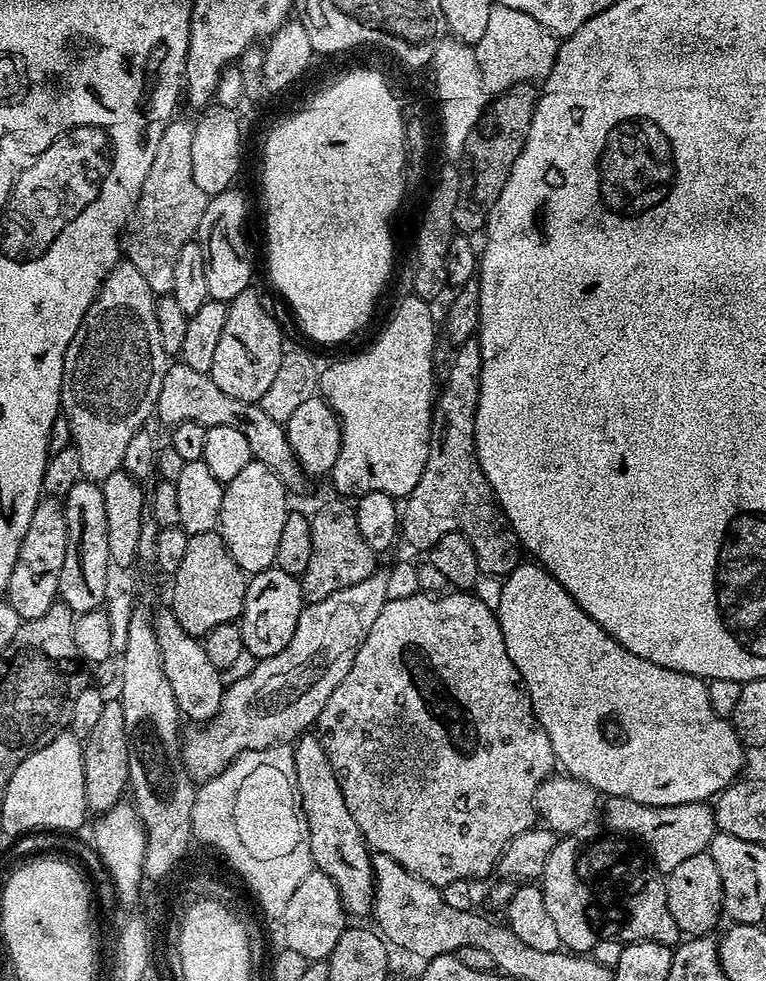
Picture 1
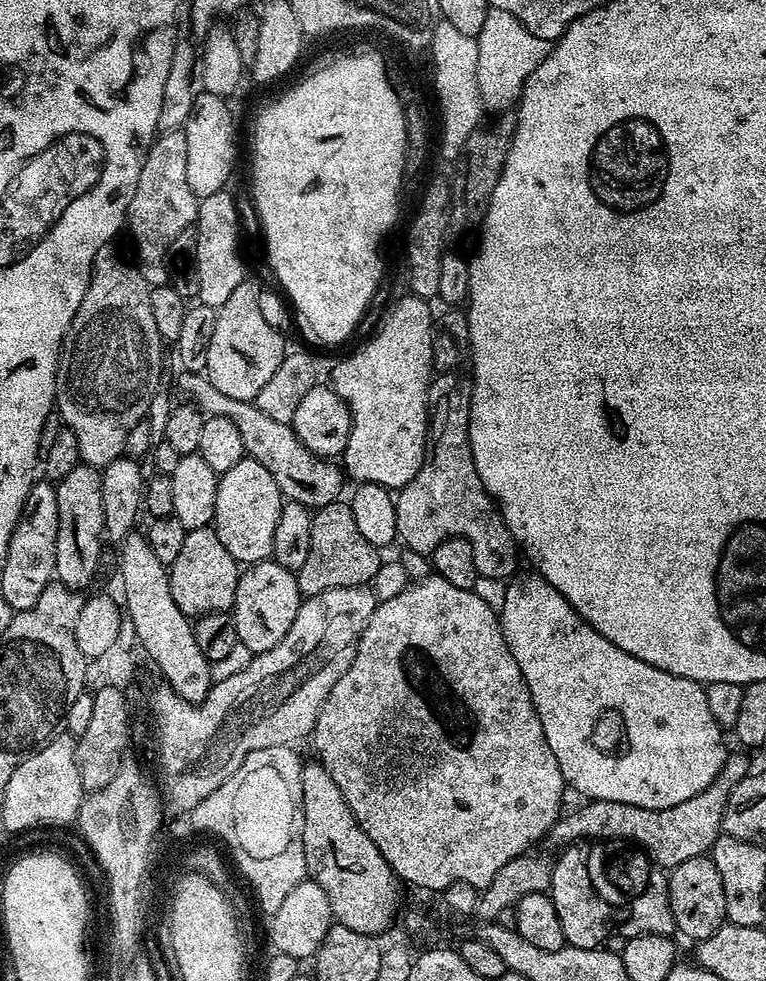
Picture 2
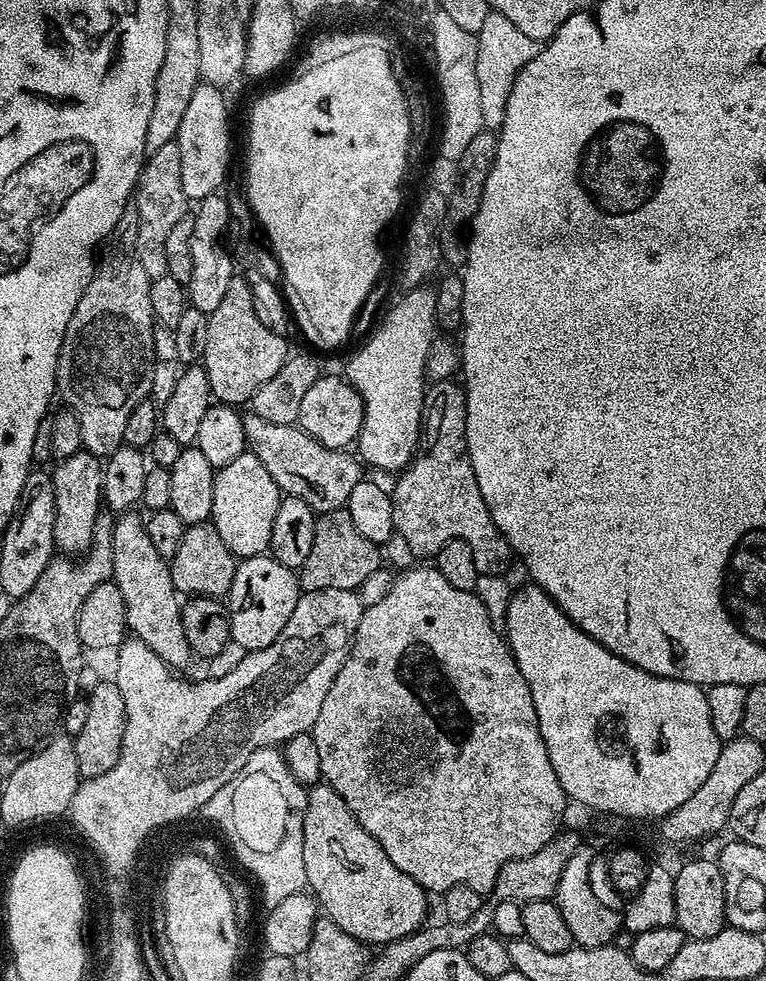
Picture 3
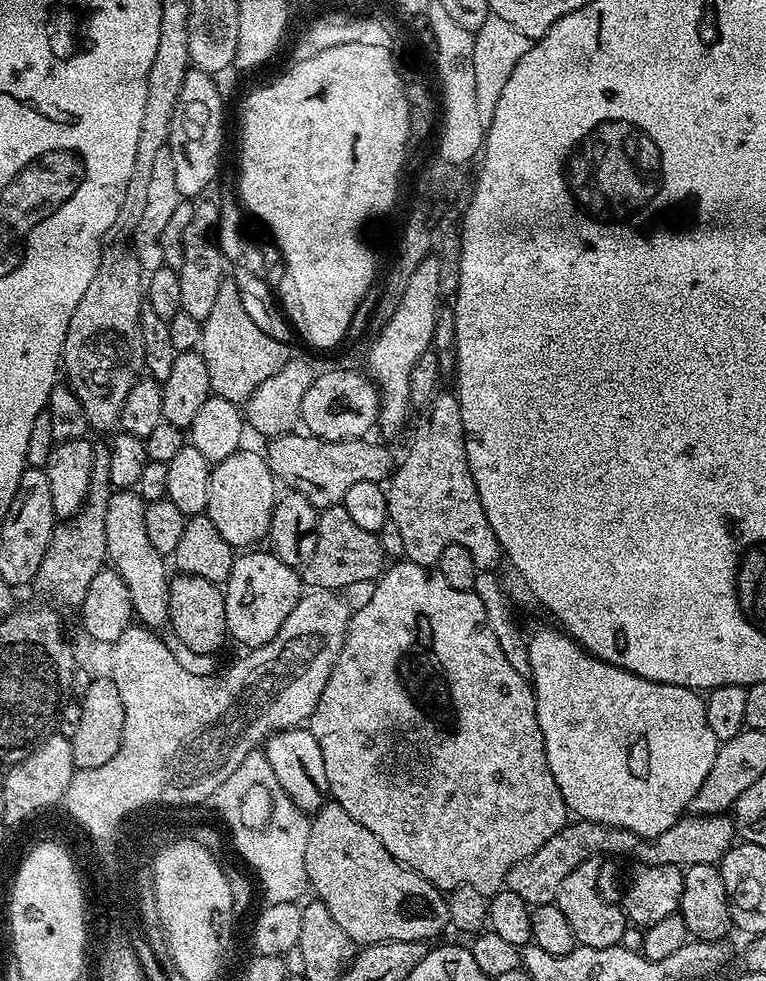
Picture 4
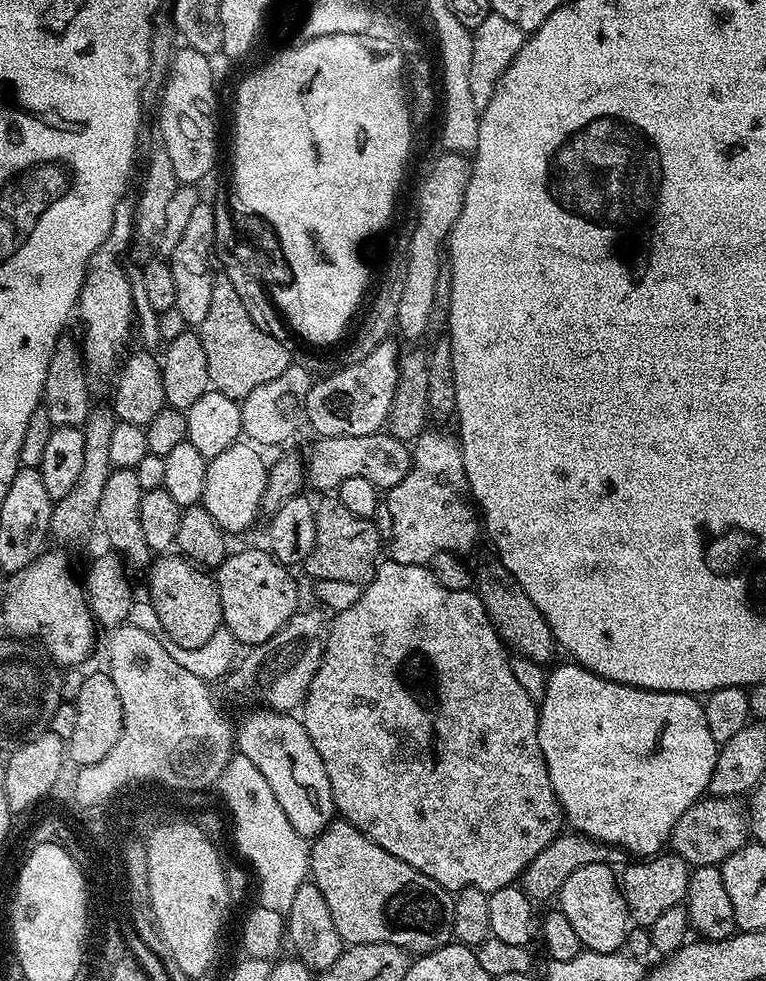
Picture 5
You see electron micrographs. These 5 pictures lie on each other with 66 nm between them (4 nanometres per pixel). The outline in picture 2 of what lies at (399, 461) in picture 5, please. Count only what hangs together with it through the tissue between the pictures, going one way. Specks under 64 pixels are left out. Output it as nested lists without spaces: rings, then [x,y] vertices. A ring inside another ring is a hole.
[[[184,372],[181,375],[180,388],[185,392],[187,399],[195,404],[205,417],[217,416],[230,418],[238,431],[242,433],[242,446],[251,459],[262,462],[266,470],[278,482],[278,490],[285,501],[294,504],[304,504],[310,510],[315,510],[327,504],[337,503],[340,487],[346,484],[346,476],[339,463],[331,459],[315,456],[294,434],[291,424],[274,422],[262,410],[256,408],[255,403],[238,398],[226,398],[226,394],[214,390],[207,375],[194,372]]]

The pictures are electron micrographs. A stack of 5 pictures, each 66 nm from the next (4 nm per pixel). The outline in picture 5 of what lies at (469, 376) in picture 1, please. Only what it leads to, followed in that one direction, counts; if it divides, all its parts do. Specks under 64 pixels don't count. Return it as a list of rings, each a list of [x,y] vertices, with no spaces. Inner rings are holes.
[[[425,430],[414,441],[411,453],[412,469],[386,492],[392,523],[390,558],[399,564],[428,566],[434,554],[468,554],[480,536],[482,540],[482,524],[470,499],[459,439],[453,433]]]

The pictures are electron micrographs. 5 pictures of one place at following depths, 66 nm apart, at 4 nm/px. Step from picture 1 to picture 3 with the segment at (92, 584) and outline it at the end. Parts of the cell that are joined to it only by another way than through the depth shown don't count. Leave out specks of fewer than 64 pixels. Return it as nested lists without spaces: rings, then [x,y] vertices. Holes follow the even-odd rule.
[[[83,450],[70,454],[51,469],[54,482],[54,542],[64,554],[83,553],[94,538],[94,522],[102,514],[104,465],[101,457]]]

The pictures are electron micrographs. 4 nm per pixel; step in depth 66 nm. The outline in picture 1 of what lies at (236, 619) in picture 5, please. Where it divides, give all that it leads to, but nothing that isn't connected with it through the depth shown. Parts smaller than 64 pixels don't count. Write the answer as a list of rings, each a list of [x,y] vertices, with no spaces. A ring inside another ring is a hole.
[[[273,566],[251,573],[238,621],[245,653],[252,655],[252,658],[263,658],[278,654],[278,650],[286,650],[286,642],[294,638],[294,630],[304,606],[304,591],[300,589],[300,580],[286,574],[286,570]]]

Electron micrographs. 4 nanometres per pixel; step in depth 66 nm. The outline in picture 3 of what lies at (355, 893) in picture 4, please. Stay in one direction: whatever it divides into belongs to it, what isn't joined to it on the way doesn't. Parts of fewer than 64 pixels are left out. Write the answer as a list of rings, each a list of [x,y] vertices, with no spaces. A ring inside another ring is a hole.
[[[327,782],[311,785],[307,793],[302,862],[306,866],[307,887],[323,915],[368,946],[391,944],[423,928],[429,919],[430,900],[424,887],[386,858],[386,850],[356,821],[350,806],[338,798]]]

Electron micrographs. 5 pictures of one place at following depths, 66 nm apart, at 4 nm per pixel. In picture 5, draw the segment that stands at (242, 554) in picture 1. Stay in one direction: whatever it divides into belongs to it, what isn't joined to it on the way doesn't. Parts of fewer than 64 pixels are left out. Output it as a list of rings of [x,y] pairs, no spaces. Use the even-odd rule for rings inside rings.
[[[251,442],[231,444],[222,454],[209,460],[206,466],[206,486],[203,505],[205,510],[218,522],[225,534],[244,532],[262,512],[264,491],[268,484],[269,465],[260,457],[261,449]]]

